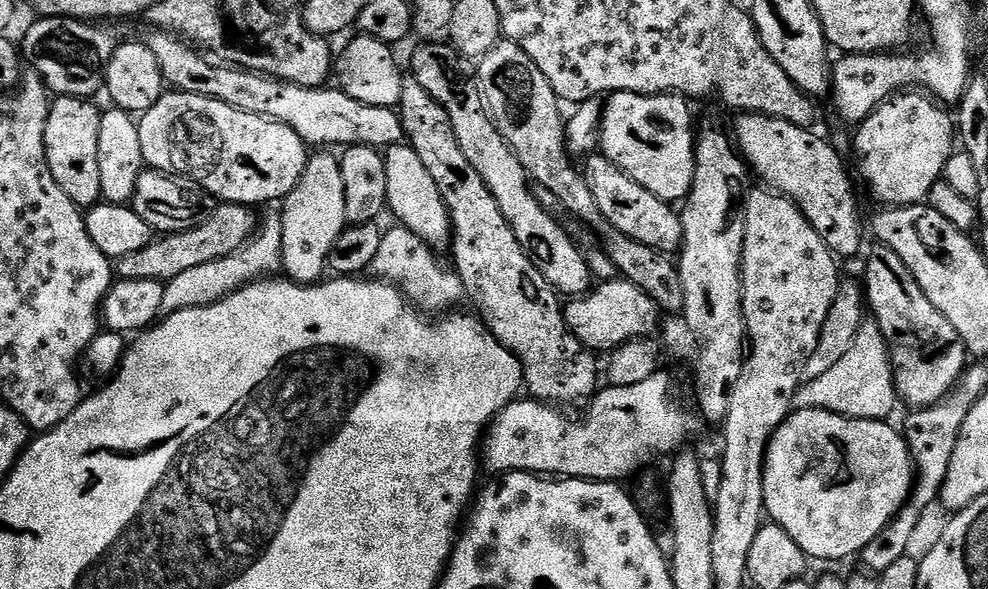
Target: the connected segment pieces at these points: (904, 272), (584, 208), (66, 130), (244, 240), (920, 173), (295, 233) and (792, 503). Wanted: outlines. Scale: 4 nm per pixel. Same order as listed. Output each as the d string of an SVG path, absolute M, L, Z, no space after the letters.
M876 246L872 253L866 256L866 272L862 279L863 287L866 289L866 304L871 315L878 322L885 342L888 344L889 358L895 373L896 395L901 401L904 400L913 409L929 408L931 404L938 403L942 397L948 395L956 387L957 380L964 375L966 367L966 349L960 341L958 330L946 322L946 318L922 294L922 286L914 278L914 274L894 254L894 250L883 246Z
M501 38L482 57L479 64L480 95L484 97L492 121L496 123L514 154L518 154L518 162L522 162L529 177L537 185L540 183L570 215L585 220L594 231L600 232L604 248L623 279L641 288L665 313L683 313L684 298L680 295L682 278L679 267L673 261L671 264L668 261L671 259L665 253L614 231L598 210L598 202L594 202L594 194L590 194L590 186L584 181L581 169L571 164L573 161L568 151L568 139L564 136L566 116L565 113L560 113L562 101L556 96L554 86L546 82L546 74L542 74L538 66L534 66L534 58L530 58L530 54L522 50L522 46Z
M83 96L55 97L48 110L44 131L44 149L46 150L46 162L50 166L50 174L54 174L54 182L62 186L66 198L73 200L76 207L81 210L90 209L102 200L102 182L98 174L98 126L101 109L95 108L92 103L91 99Z
M217 203L214 214L202 222L202 226L191 228L185 232L170 232L157 235L142 250L118 261L118 276L121 280L137 280L150 278L165 282L178 278L193 266L206 266L206 262L218 262L218 258L226 258L239 248L245 248L249 240L256 234L258 216L247 204Z
M904 90L899 94L887 99L883 104L879 104L865 120L860 121L856 136L856 156L860 159L860 176L868 183L868 188L872 191L872 196L884 206L903 206L906 204L919 204L927 201L930 190L940 181L944 174L944 167L949 158L951 158L954 149L958 144L958 133L954 127L954 120L951 115L943 112L945 109L931 95L925 94L920 90Z
M328 150L317 152L317 156L309 155L298 186L282 201L282 272L287 279L305 286L317 283L325 275L330 250L334 250L334 242L338 242L348 224L346 186L342 186L339 159Z
M812 408L793 411L792 415L784 420L782 426L778 426L778 430L772 435L772 440L768 443L768 453L764 459L764 510L770 517L771 523L782 526L782 530L786 530L786 534L790 534L794 542L798 542L805 556L813 561L844 560L847 556L855 557L866 545L874 542L878 534L882 534L885 526L900 513L902 506L912 495L914 469L912 456L908 452L908 443L905 442L903 435L897 429L895 432L890 425L891 423L883 420L857 420L840 416L826 409Z

